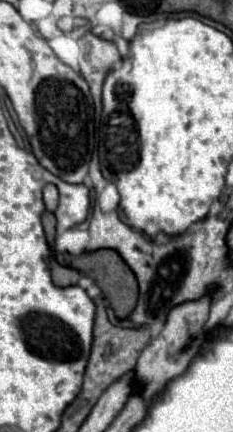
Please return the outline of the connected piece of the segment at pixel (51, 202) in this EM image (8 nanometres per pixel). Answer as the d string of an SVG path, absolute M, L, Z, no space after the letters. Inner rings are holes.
M47 183L45 189L43 189L43 201L45 201L45 207L47 211L55 211L57 209L57 201L59 201L59 193L57 193L57 187Z

